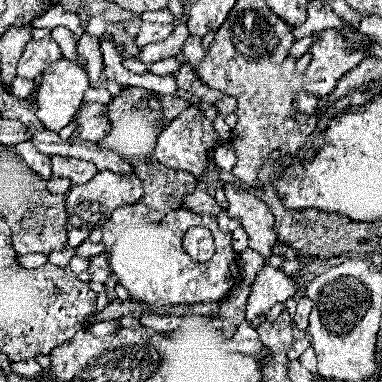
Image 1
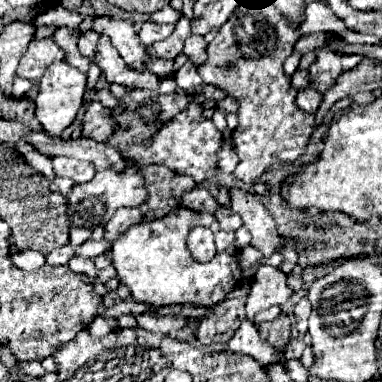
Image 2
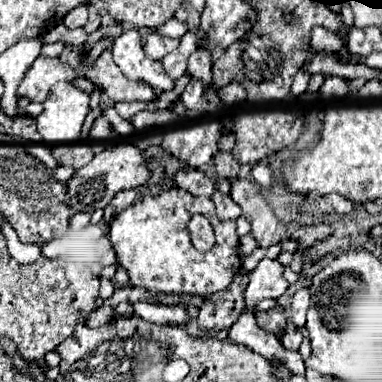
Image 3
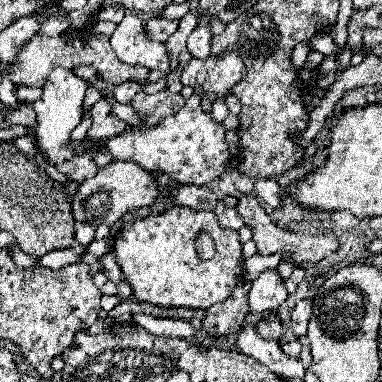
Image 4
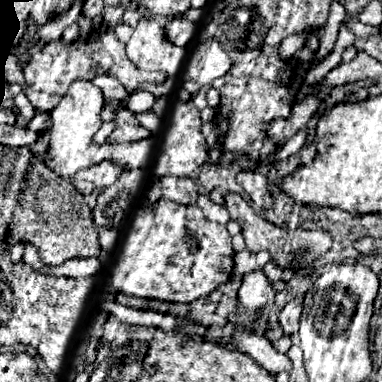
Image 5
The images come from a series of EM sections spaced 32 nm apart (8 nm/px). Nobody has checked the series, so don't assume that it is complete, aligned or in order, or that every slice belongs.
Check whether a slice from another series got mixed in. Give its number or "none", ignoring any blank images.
none

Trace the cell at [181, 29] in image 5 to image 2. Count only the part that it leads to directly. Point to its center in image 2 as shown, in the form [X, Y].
[151, 33]

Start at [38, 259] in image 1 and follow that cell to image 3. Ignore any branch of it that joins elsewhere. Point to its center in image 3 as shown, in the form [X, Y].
[25, 254]

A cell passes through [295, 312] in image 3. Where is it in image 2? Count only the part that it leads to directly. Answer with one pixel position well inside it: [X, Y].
[303, 310]

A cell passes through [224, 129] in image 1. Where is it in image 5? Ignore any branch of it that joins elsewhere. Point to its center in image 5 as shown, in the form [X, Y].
[199, 102]

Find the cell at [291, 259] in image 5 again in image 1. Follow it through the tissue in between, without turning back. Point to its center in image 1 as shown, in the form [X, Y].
[256, 220]

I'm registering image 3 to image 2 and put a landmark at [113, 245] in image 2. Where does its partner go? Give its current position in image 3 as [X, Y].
[110, 227]

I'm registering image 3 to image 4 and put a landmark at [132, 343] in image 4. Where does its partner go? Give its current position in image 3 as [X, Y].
[130, 333]

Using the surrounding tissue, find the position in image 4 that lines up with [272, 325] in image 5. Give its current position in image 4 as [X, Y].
[281, 328]

